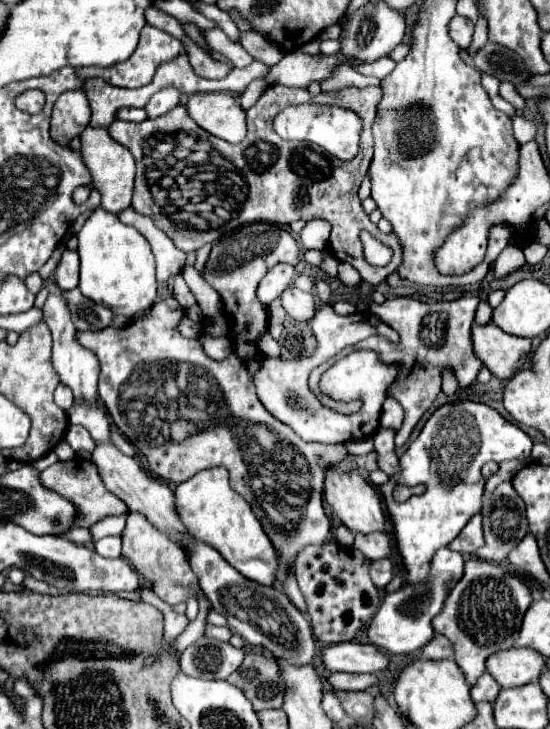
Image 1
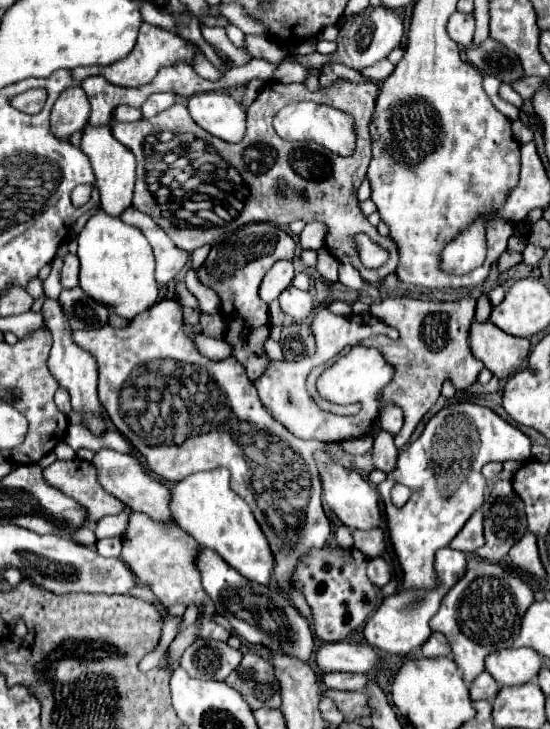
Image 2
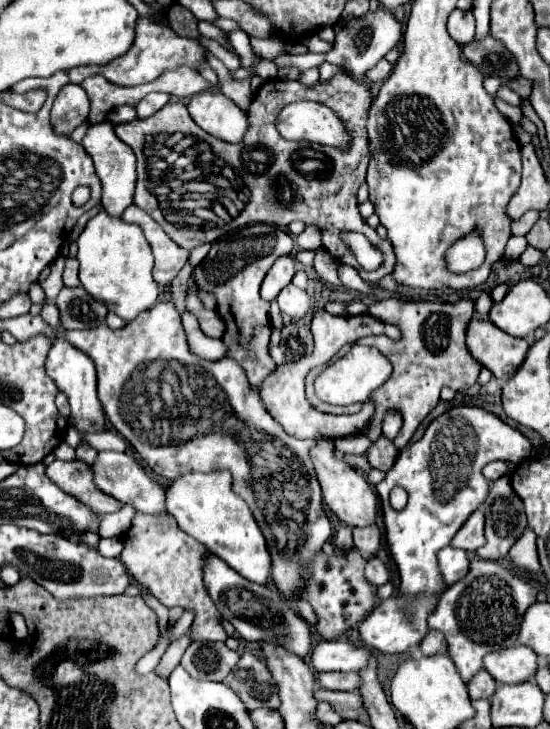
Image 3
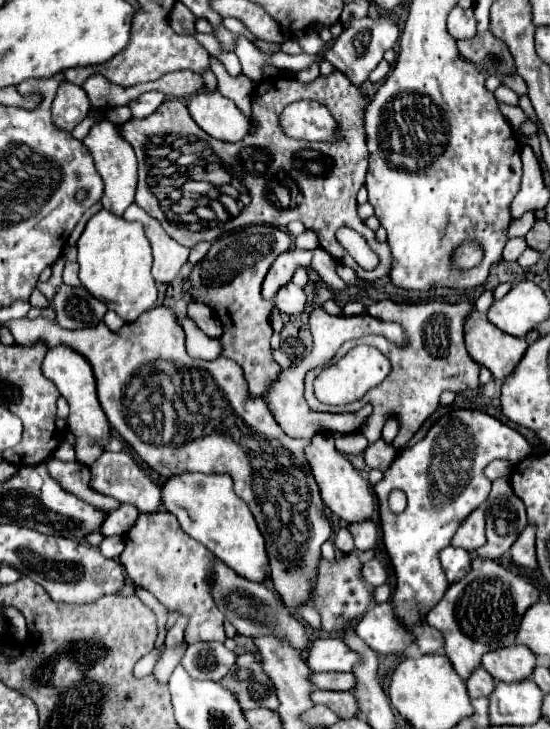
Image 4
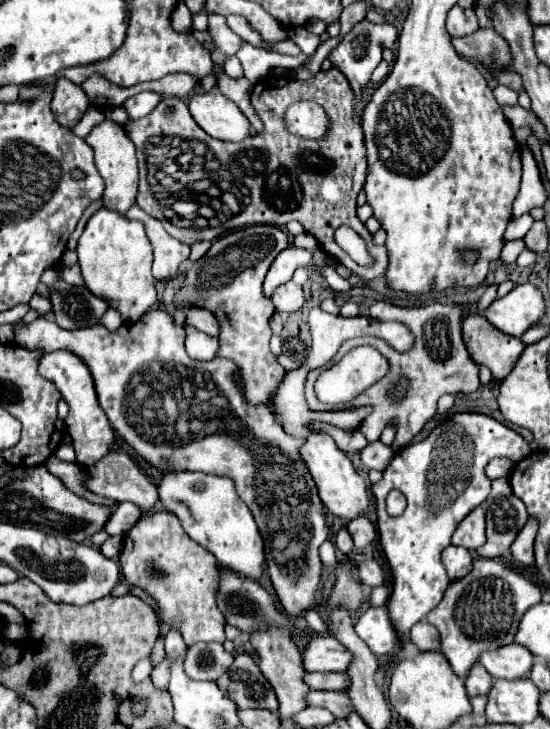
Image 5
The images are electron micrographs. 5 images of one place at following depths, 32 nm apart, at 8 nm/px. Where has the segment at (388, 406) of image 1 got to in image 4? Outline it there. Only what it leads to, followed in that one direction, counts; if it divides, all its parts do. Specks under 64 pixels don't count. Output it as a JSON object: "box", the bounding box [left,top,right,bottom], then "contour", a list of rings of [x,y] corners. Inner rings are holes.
{"box":[382,416,400,442],"contour":[[[390,416],[390,418],[386,420],[386,424],[384,424],[384,430],[382,430],[382,438],[384,438],[386,442],[392,442],[392,440],[396,438],[396,434],[398,434],[398,426],[400,426],[398,418],[396,418],[396,416]]]}

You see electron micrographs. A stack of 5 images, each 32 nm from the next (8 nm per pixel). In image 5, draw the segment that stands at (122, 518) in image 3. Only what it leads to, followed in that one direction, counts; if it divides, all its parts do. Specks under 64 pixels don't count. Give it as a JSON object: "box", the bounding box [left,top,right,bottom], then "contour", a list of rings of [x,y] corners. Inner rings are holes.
{"box":[104,502,142,536],"contour":[[[122,502],[112,512],[112,516],[108,518],[108,524],[104,526],[104,532],[108,532],[110,536],[122,536],[122,534],[126,534],[136,524],[140,514],[142,512],[140,512],[140,508],[136,508],[136,504]]]}

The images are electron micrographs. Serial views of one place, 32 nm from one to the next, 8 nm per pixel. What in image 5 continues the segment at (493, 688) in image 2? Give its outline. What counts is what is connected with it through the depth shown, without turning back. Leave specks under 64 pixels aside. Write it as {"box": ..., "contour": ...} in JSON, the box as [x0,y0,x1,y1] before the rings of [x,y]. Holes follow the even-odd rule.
{"box":[464,664,494,696],"contour":[[[476,664],[476,668],[472,668],[464,680],[468,696],[478,696],[478,694],[488,694],[492,690],[494,678],[486,672],[486,668],[482,668],[480,664]]]}

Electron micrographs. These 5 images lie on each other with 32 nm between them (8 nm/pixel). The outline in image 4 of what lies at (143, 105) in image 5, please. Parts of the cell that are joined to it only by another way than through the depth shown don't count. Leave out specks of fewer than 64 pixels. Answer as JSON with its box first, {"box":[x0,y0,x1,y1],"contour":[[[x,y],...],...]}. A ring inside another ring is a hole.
{"box":[128,92,166,118],"contour":[[[148,92],[144,96],[140,96],[138,100],[130,102],[128,106],[132,108],[132,114],[134,118],[144,118],[144,116],[150,116],[152,112],[156,112],[156,108],[160,108],[160,104],[166,100],[164,94],[158,94],[158,92]]]}

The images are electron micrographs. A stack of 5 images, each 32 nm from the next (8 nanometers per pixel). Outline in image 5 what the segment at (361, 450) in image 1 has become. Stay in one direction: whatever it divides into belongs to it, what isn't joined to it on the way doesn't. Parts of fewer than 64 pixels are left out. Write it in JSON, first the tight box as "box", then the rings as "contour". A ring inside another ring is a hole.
{"box":[310,422,368,454],"contour":[[[312,422],[310,426],[312,426],[314,432],[326,432],[326,434],[330,434],[336,440],[336,446],[344,454],[346,452],[360,452],[368,444],[368,440],[360,434],[360,430],[340,430],[340,428],[334,428],[330,424],[318,424],[318,422]]]}

